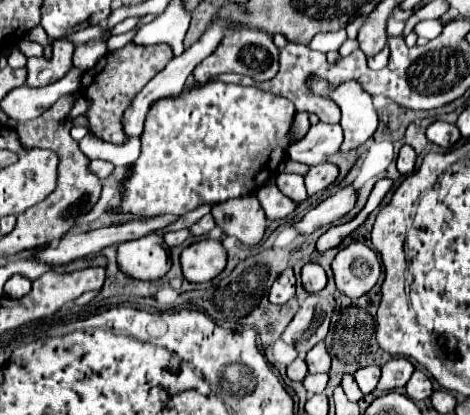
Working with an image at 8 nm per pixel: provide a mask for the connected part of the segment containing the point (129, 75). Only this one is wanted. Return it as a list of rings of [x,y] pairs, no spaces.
[[[128,43],[120,51],[104,55],[98,65],[94,65],[90,71],[82,75],[82,95],[92,101],[90,111],[88,111],[88,121],[90,121],[90,131],[94,137],[114,143],[114,145],[124,145],[126,133],[122,127],[122,115],[130,107],[132,99],[140,89],[164,69],[164,65],[173,58],[170,45],[156,44],[148,47],[138,47]]]

